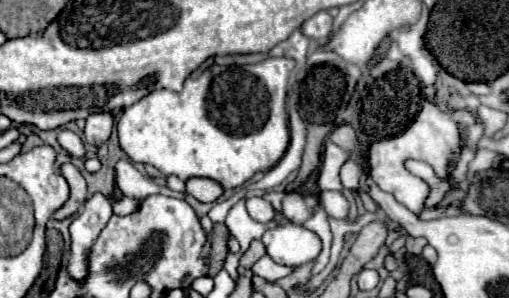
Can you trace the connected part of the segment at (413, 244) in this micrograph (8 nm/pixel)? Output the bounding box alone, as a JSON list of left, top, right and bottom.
[406,236,426,256]

